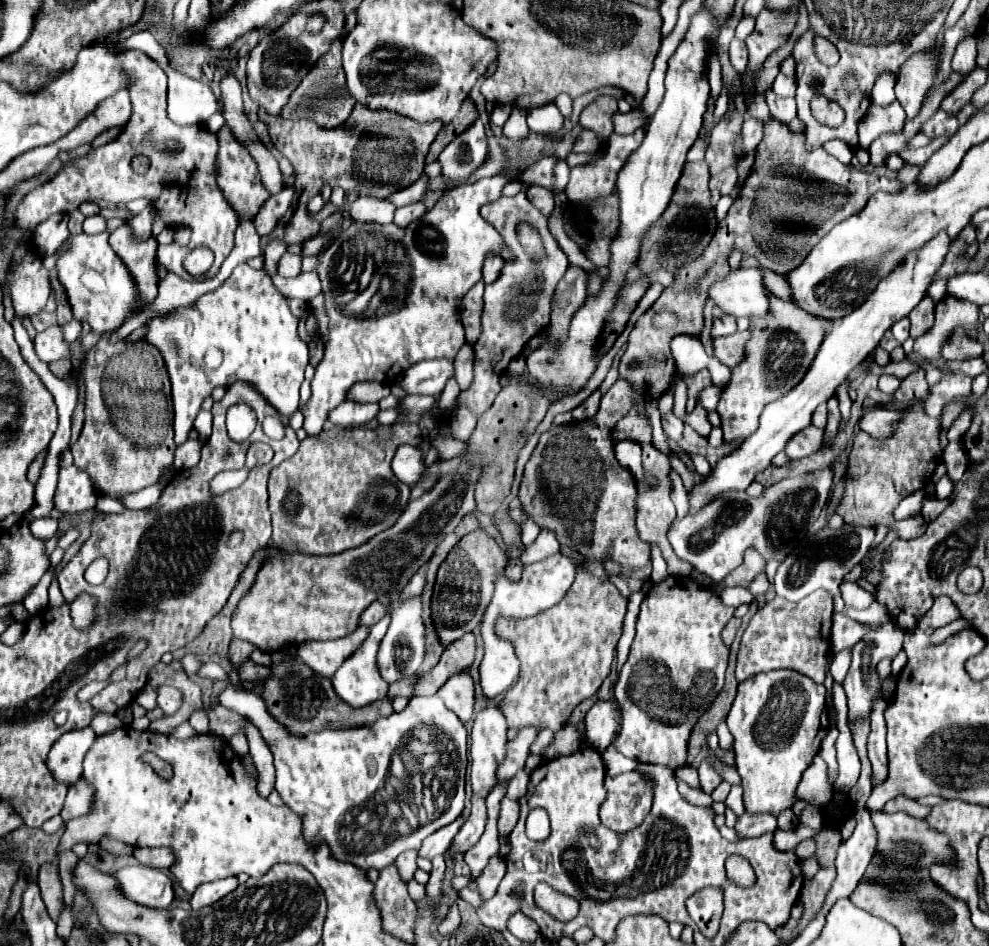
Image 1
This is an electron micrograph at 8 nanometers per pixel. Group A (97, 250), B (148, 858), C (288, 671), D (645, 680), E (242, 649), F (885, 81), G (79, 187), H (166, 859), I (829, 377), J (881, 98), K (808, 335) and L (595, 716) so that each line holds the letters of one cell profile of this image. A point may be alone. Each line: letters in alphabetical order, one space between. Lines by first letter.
A
B H
C
D
E
F J
G
I
K
L

